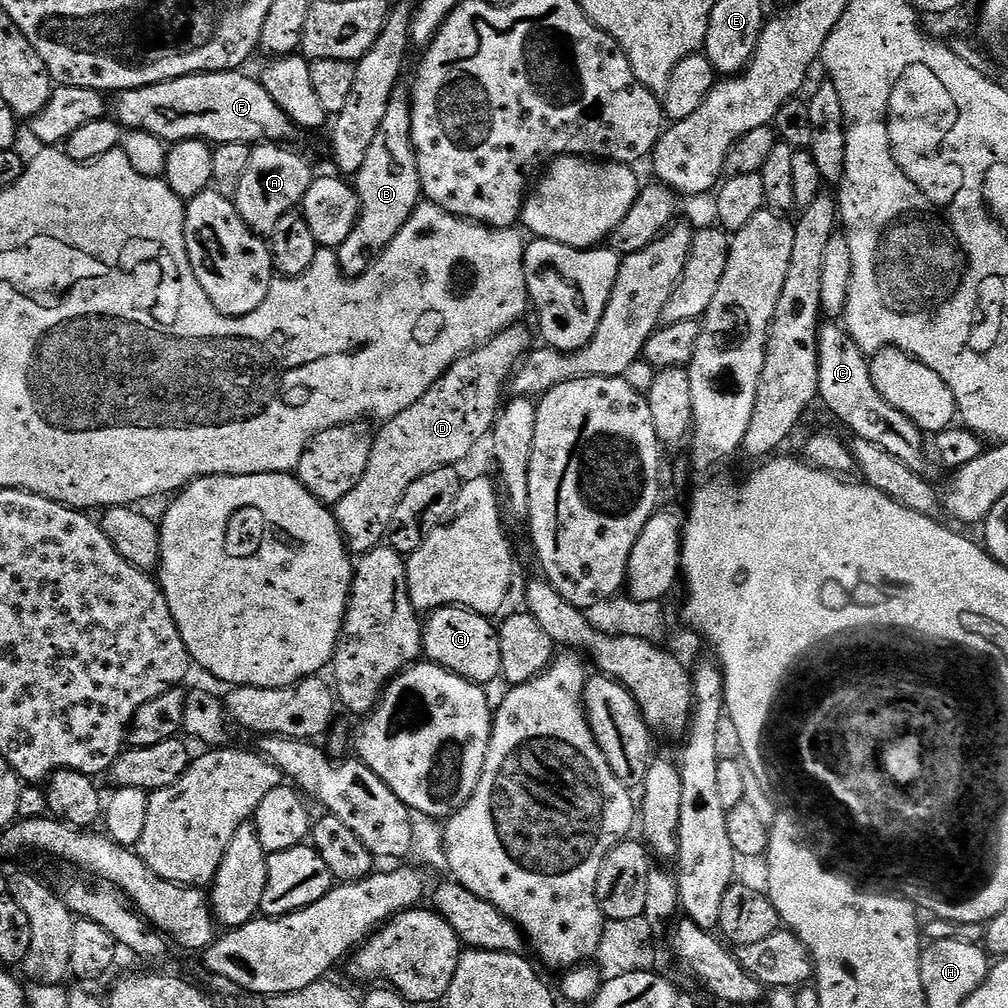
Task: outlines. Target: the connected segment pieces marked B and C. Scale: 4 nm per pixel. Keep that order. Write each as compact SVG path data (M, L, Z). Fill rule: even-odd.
M407 95L393 96L386 118L382 118L382 126L366 154L366 162L362 162L362 170L354 177L354 187L360 198L360 216L354 230L350 230L350 238L335 249L340 271L349 278L361 276L371 266L402 226L406 226L422 200L416 148L412 145L412 106Z
M825 323L819 331L819 399L826 404L827 408L846 426L850 427L857 439L870 441L887 453L894 454L904 465L925 478L932 477L936 468L924 449L926 434L921 431L917 424L906 418L897 408L890 406L873 384L871 363L864 355L861 348L853 341L849 333L837 323Z

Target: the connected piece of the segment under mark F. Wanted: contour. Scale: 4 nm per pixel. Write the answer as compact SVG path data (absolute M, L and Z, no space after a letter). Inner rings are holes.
M240 70L230 72L200 72L197 76L183 76L161 84L147 84L145 88L130 88L119 93L120 105L114 112L119 123L128 130L143 130L159 136L165 142L203 140L213 146L240 143L255 146L261 142L288 142L294 133L292 120L270 98L259 79L251 80Z

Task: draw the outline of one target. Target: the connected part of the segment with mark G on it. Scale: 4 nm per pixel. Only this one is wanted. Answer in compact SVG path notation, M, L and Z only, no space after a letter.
M445 606L435 609L432 616L422 628L422 652L433 664L439 664L447 672L452 672L456 676L461 676L463 680L469 680L471 684L488 686L491 680L500 680L503 670L502 646L500 645L500 633L497 625L492 625L493 621L489 617L473 612L470 608L459 606Z

